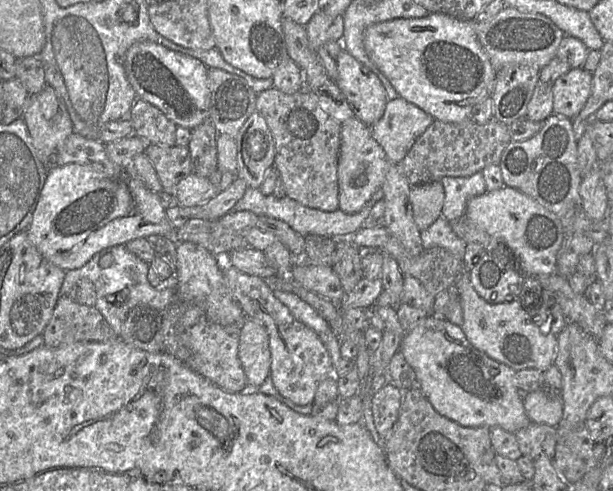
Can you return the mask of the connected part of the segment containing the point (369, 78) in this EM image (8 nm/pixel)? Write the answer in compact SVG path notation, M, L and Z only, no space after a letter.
M345 49L337 57L335 83L362 123L371 127L382 117L388 98L381 81Z

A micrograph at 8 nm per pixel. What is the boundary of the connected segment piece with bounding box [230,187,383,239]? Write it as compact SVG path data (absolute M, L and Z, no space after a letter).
M247 188L242 198L233 206L230 212L249 211L257 216L268 216L287 223L294 231L303 237L314 234L332 239L350 237L361 228L363 221L369 215L372 207L383 198L383 191L379 188L371 199L363 206L362 210L355 214L347 214L340 209L325 212L310 208L285 196L278 198L272 194L264 195L260 188Z

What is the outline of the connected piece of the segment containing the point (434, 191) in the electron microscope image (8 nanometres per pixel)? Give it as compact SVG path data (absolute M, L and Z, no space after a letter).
M441 181L411 186L409 199L413 219L421 232L441 216L444 203L444 189Z

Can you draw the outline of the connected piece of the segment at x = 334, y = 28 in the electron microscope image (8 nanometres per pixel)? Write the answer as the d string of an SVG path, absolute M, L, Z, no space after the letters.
M320 8L304 27L310 48L317 52L320 46L327 42L342 42L344 17L343 15L330 16Z

